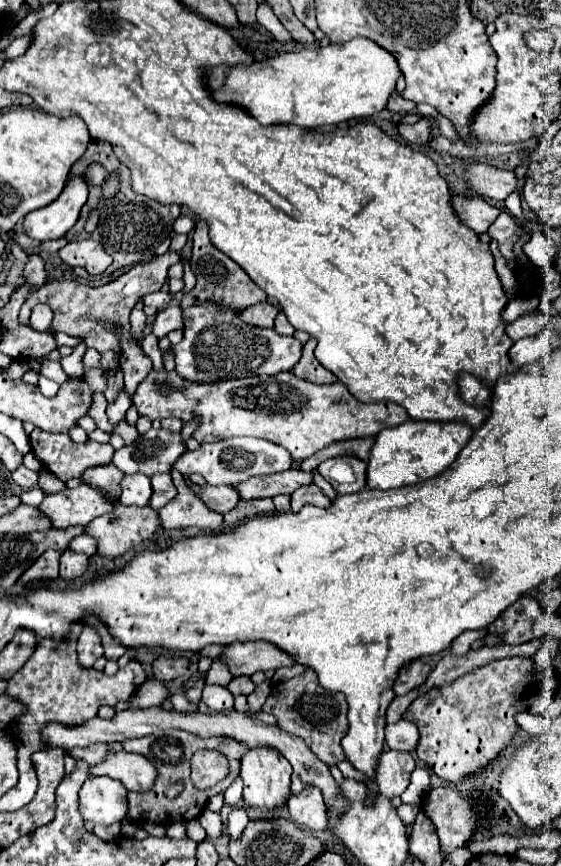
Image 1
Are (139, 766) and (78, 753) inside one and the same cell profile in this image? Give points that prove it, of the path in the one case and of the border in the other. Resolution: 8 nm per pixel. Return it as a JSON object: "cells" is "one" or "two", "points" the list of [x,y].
{"cells":"two","points":[[89,765],[99,764],[107,753],[117,752],[123,749]]}

